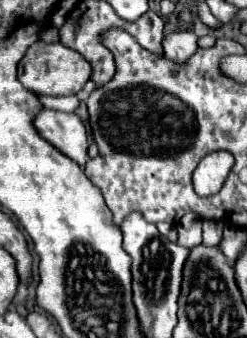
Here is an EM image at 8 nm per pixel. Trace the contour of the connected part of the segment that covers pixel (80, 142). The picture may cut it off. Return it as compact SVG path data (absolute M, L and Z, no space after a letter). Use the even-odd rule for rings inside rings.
M44 110L34 120L36 130L44 140L56 146L64 156L74 160L78 166L86 166L88 160L88 140L86 128L76 114L64 114L54 110Z

